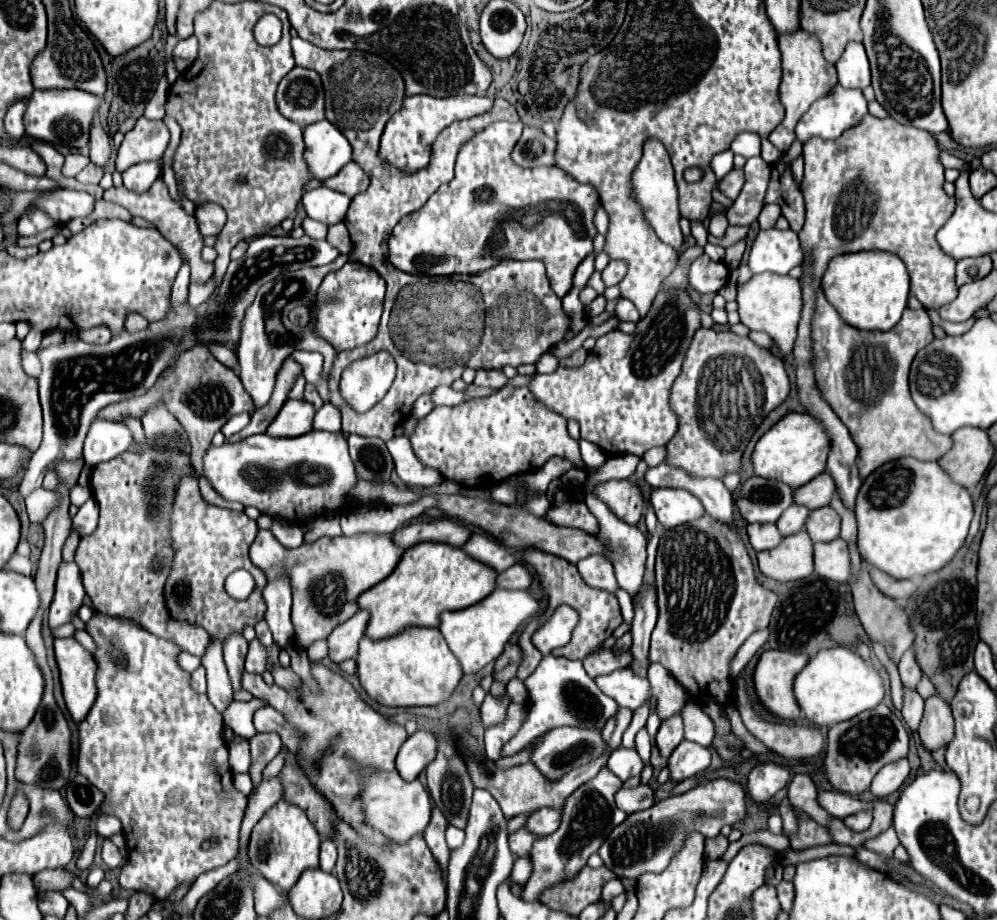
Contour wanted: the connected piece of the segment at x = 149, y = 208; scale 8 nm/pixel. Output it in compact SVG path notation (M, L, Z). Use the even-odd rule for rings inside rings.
M161 178L155 180L153 186L151 186L147 192L137 194L137 192L127 190L125 186L121 186L121 188L115 188L115 186L113 186L113 188L105 190L103 198L105 198L107 202L115 202L115 204L127 208L127 210L131 212L131 216L145 218L145 220L151 222L169 242L173 242L179 249L179 252L183 254L183 260L185 260L185 262L189 264L189 268L191 268L191 280L203 282L203 280L207 280L207 278L213 276L213 262L207 264L201 257L201 251L203 250L203 246L205 246L205 242L203 242L203 234L199 232L199 226L197 226L195 216L187 214L187 212L181 208L181 204L175 202L175 200L169 196L169 188L167 188L167 184L165 184ZM199 274L203 276L203 280L199 280Z

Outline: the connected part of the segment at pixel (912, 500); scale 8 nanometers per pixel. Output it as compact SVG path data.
M911 456L887 462L863 480L857 496L859 554L893 578L927 576L951 562L965 544L973 514L969 490L953 484L939 462L923 462Z

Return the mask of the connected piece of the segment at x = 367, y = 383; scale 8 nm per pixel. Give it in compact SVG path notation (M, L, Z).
M381 350L375 356L353 362L341 376L341 396L355 412L367 412L387 393L395 376L395 360Z

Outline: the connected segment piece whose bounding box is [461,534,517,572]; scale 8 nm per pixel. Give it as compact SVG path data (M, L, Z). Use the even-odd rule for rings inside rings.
M473 534L469 542L461 548L465 552L471 552L471 556L481 560L483 564L493 566L497 572L503 572L517 562L515 556L507 552L507 548L501 542L497 542L493 536L487 536L487 534Z

